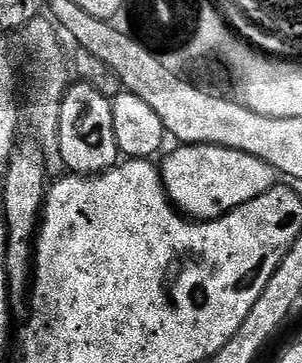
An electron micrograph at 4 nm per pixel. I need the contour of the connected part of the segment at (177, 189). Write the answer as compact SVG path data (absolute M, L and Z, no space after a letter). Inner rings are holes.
M179 144L169 152L162 157L163 164L158 165L163 185L171 203L192 220L219 220L225 214L253 202L253 198L261 198L261 194L265 194L277 184L276 170L269 166L269 162L253 158L253 154L245 154L241 150L212 144Z

